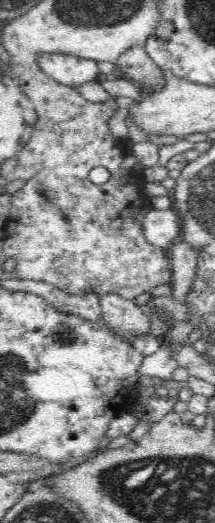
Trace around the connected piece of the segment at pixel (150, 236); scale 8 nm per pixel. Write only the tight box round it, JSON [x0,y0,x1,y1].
[142,208,182,249]

